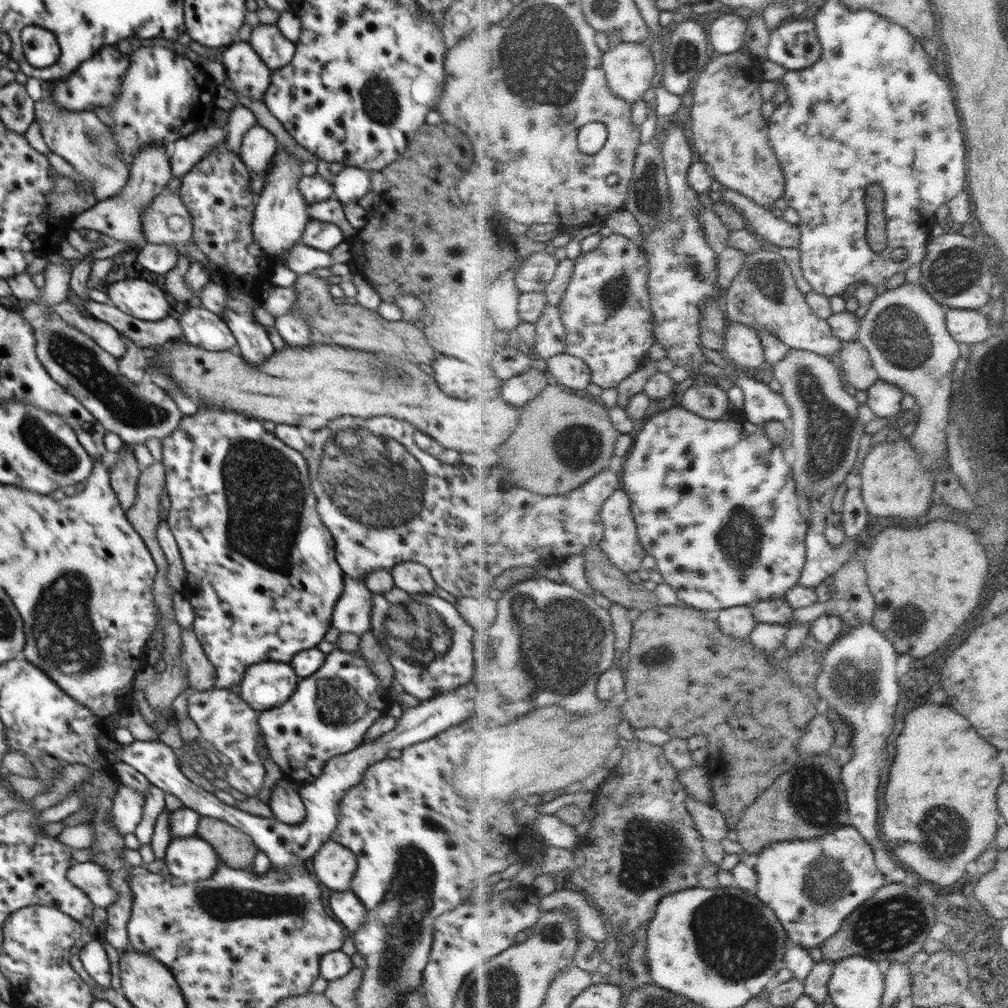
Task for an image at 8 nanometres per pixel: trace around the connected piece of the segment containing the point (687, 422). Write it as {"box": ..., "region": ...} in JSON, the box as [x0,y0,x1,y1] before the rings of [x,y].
{"box":[623,406,810,610],"region":[[[673,406],[650,418],[632,445],[631,454],[624,465],[623,486],[630,493],[632,509],[638,521],[640,537],[649,555],[658,559],[658,572],[678,594],[681,603],[702,610],[718,610],[742,605],[754,606],[761,600],[786,597],[788,590],[800,584],[807,565],[807,536],[810,520],[803,508],[802,495],[796,484],[795,470],[786,462],[782,445],[777,445],[768,435],[765,424],[757,425],[748,419],[746,422],[704,418],[682,406]]]}

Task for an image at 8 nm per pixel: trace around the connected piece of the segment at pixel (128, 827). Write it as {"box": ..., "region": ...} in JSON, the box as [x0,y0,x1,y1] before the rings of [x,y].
{"box":[109,784,145,835],"region":[[[119,784],[118,793],[113,797],[113,804],[109,809],[109,816],[116,832],[124,835],[134,833],[142,819],[145,798],[142,792]]]}

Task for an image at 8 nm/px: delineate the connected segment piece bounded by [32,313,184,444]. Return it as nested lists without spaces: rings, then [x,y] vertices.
[[[56,313],[47,319],[41,319],[32,324],[33,338],[36,341],[36,356],[46,368],[46,372],[64,390],[68,392],[81,406],[90,411],[103,425],[104,428],[117,434],[121,442],[128,444],[143,444],[150,438],[166,438],[178,425],[184,414],[167,393],[150,380],[134,383],[120,373],[118,368],[119,357],[112,356],[106,349],[98,346],[90,336],[83,334],[74,326],[69,326]]]

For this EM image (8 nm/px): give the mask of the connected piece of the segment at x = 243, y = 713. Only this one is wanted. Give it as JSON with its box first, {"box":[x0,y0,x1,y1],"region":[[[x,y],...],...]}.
{"box":[188,688,266,798],"region":[[[214,688],[189,692],[188,716],[194,720],[194,724],[198,727],[199,737],[208,740],[219,748],[226,755],[226,758],[230,760],[226,781],[230,783],[233,793],[244,798],[258,796],[260,788],[264,784],[264,778],[266,778],[262,758],[259,757],[256,750],[259,747],[259,739],[261,738],[260,725],[258,724],[260,715],[261,711],[254,710],[241,695],[233,693],[229,689]]]}

